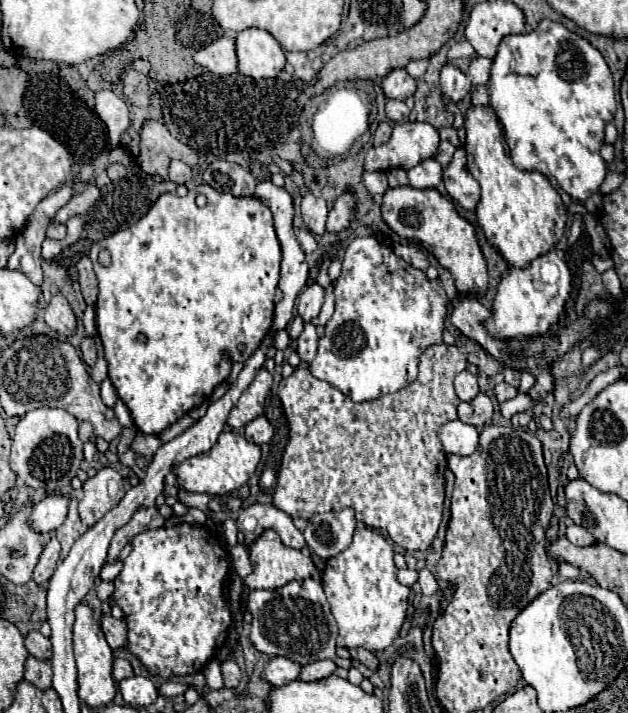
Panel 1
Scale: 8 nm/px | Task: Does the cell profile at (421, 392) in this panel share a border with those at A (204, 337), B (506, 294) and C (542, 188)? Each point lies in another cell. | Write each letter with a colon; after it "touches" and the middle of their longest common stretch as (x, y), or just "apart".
A: apart
B: apart
C: apart

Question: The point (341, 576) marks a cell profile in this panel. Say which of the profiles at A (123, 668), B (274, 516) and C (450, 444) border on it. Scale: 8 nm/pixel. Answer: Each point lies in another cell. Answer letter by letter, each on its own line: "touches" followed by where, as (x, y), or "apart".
A: apart
B: apart
C: apart

